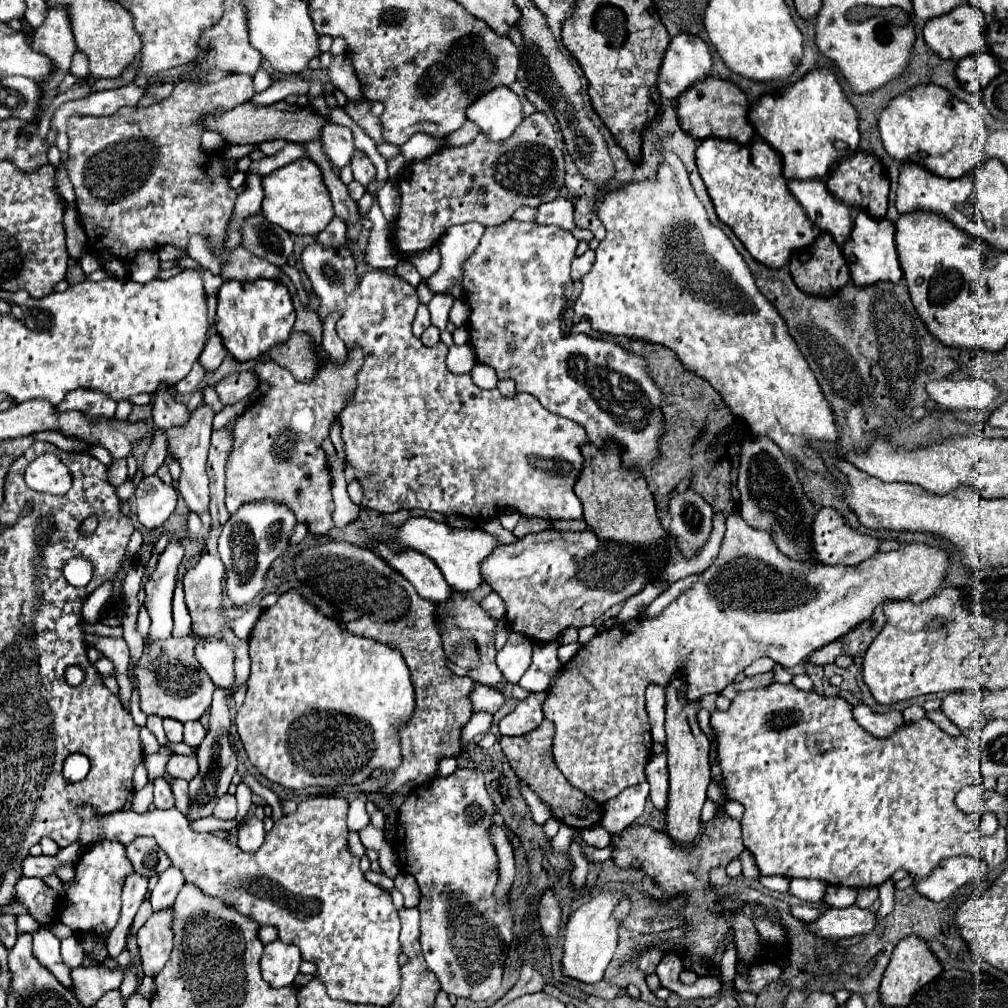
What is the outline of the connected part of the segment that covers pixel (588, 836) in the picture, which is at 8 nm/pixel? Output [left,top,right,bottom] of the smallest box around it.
[581,825,611,849]

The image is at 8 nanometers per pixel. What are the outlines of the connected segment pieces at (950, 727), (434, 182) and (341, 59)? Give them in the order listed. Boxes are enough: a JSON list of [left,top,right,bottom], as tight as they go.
[[927,711,961,735],[390,111,565,257],[327,55,363,105]]

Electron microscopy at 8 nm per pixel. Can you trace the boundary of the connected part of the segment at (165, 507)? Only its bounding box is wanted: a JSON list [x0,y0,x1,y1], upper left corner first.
[135,475,177,529]

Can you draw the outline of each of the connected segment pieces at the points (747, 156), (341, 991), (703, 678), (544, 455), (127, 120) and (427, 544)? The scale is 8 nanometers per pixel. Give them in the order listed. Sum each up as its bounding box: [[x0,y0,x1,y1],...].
[[695,139,817,269],[77,797,401,1007],[543,513,949,805],[303,245,589,521],[67,73,281,281],[391,517,499,591]]

